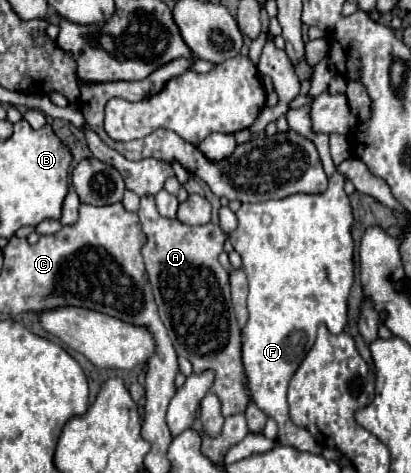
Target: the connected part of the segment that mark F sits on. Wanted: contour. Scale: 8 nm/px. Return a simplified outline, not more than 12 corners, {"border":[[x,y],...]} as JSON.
{"border":[[322,194],[242,204],[242,362],[278,442],[320,454],[286,388],[354,284],[352,208]]}

